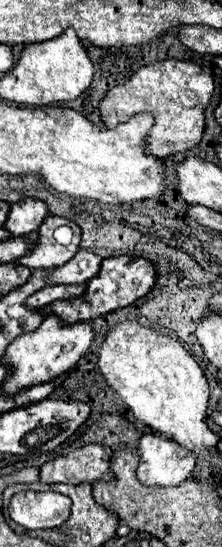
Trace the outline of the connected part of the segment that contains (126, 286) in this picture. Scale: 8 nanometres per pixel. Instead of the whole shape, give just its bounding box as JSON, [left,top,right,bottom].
[39,256,157,324]

